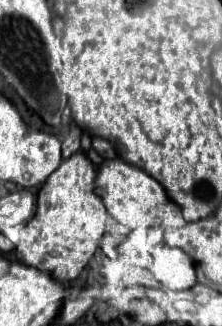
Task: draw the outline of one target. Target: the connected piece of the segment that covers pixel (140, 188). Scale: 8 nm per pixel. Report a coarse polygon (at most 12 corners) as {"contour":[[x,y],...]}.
{"contour":[[105,159],[95,189],[117,223],[187,225],[143,169]]}

